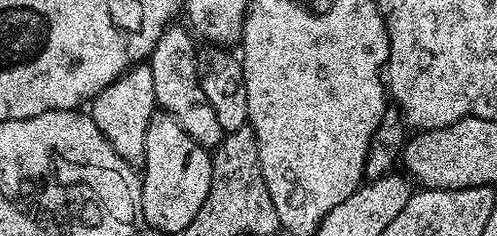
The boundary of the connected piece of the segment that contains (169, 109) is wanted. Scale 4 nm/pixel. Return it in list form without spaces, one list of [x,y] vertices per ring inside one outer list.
[[[169,27],[164,37],[156,43],[156,49],[150,57],[156,102],[163,111],[174,117],[178,126],[182,126],[182,130],[190,134],[190,138],[194,138],[194,142],[198,142],[203,148],[214,150],[223,140],[225,132],[222,126],[218,126],[214,109],[210,107],[210,102],[206,102],[206,94],[202,94],[202,86],[198,82],[196,69],[198,44],[187,27],[184,27],[185,29],[176,27]]]

